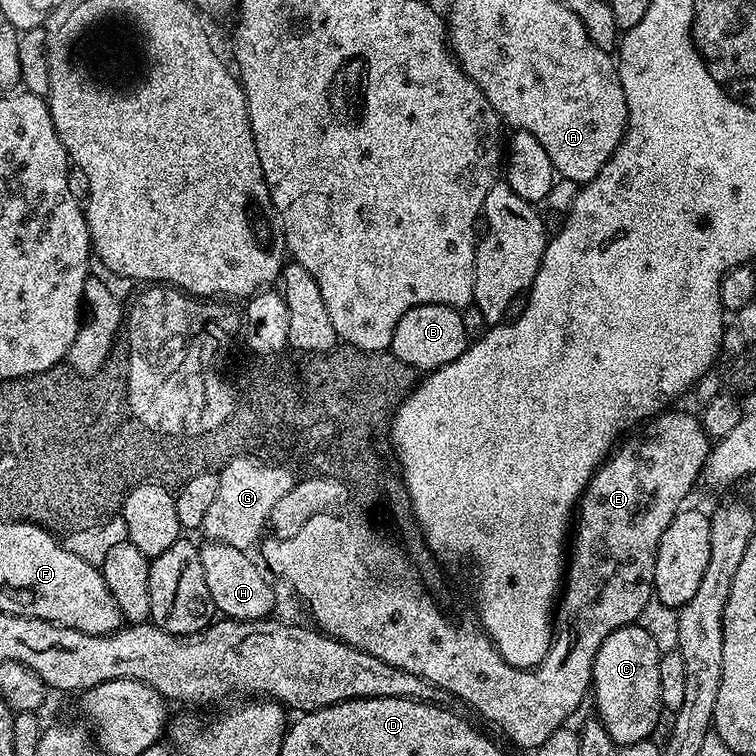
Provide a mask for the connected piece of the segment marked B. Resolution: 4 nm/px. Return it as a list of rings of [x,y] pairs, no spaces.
[[[423,304],[414,306],[402,314],[398,326],[394,326],[391,352],[402,358],[404,365],[420,366],[424,374],[446,366],[458,358],[468,348],[470,335],[464,320],[457,309],[445,304]]]

